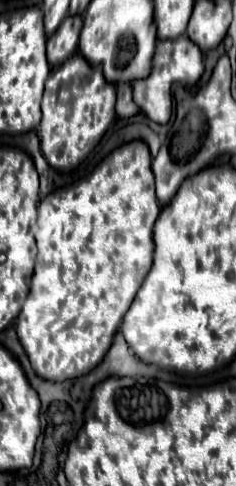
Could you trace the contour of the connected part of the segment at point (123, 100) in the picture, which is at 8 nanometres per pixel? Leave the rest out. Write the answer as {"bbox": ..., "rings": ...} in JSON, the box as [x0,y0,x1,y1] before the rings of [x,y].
{"bbox":[117,83,139,117],"rings":[[[119,83],[117,85],[117,115],[119,117],[131,117],[139,111],[139,107],[131,99],[131,85],[129,83]]]}

